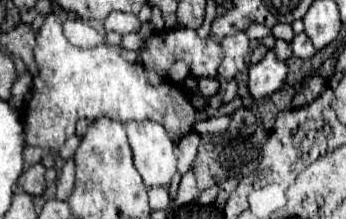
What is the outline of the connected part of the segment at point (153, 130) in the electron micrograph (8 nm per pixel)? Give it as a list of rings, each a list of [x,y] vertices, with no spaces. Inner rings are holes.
[[[155,121],[125,123],[133,161],[147,187],[169,185],[177,171],[175,143],[167,137],[163,125]]]

